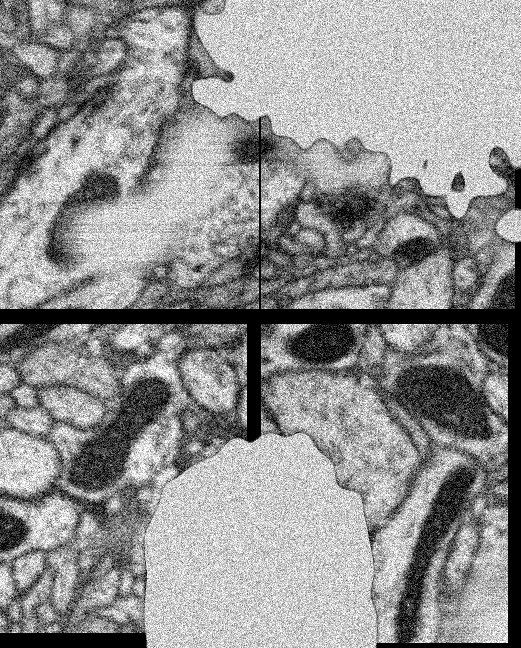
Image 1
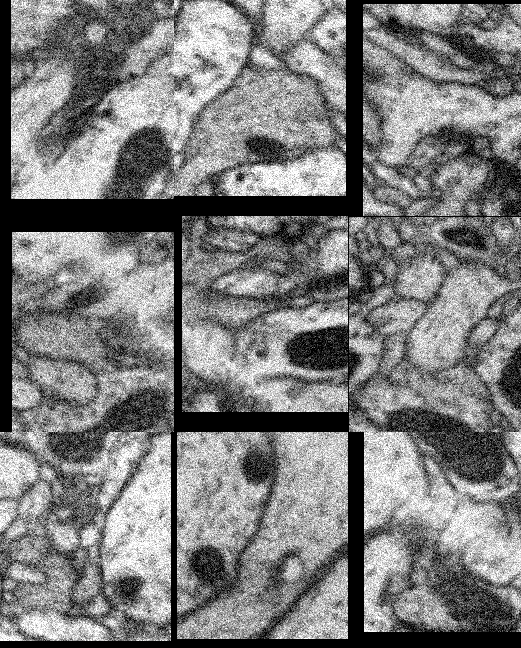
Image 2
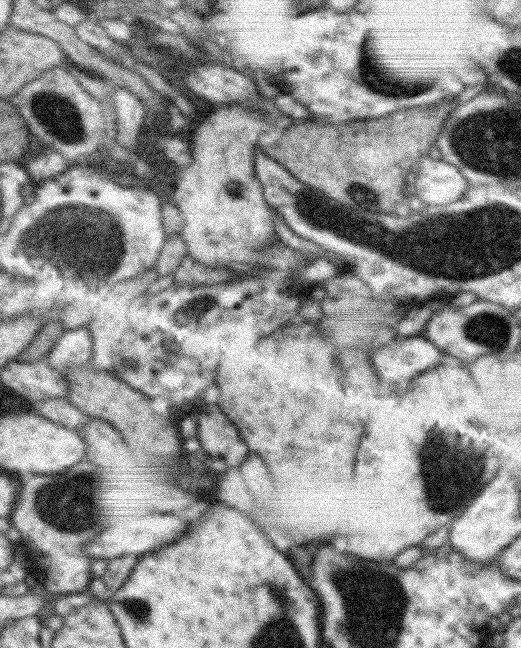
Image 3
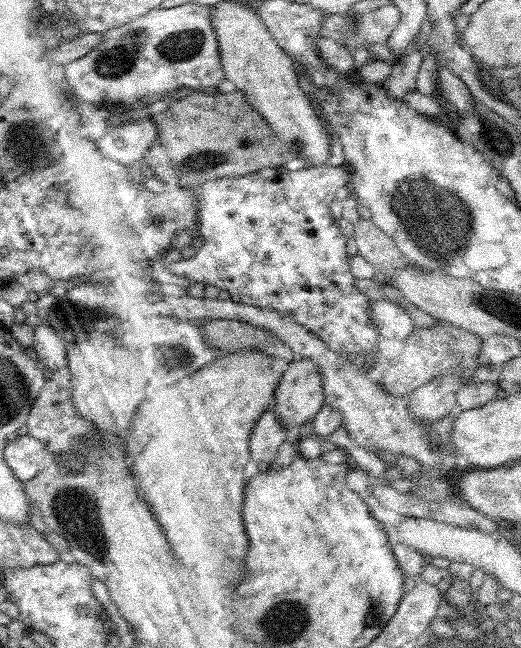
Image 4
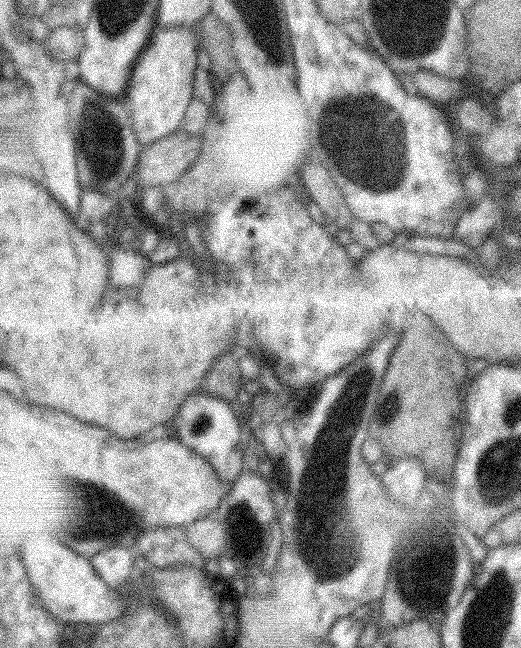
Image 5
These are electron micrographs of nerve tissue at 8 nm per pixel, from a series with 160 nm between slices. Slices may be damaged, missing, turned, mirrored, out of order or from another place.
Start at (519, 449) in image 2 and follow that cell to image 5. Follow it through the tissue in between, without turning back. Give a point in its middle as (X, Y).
(115, 566)

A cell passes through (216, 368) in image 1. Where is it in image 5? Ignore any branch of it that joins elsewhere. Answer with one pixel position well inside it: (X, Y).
(178, 280)

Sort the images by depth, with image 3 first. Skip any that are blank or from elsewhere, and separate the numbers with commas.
3, 5, 4, 1, 2

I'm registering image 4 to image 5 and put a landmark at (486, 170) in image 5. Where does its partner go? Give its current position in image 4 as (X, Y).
(425, 107)

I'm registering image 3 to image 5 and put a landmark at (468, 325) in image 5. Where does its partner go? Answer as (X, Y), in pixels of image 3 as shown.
(260, 111)

